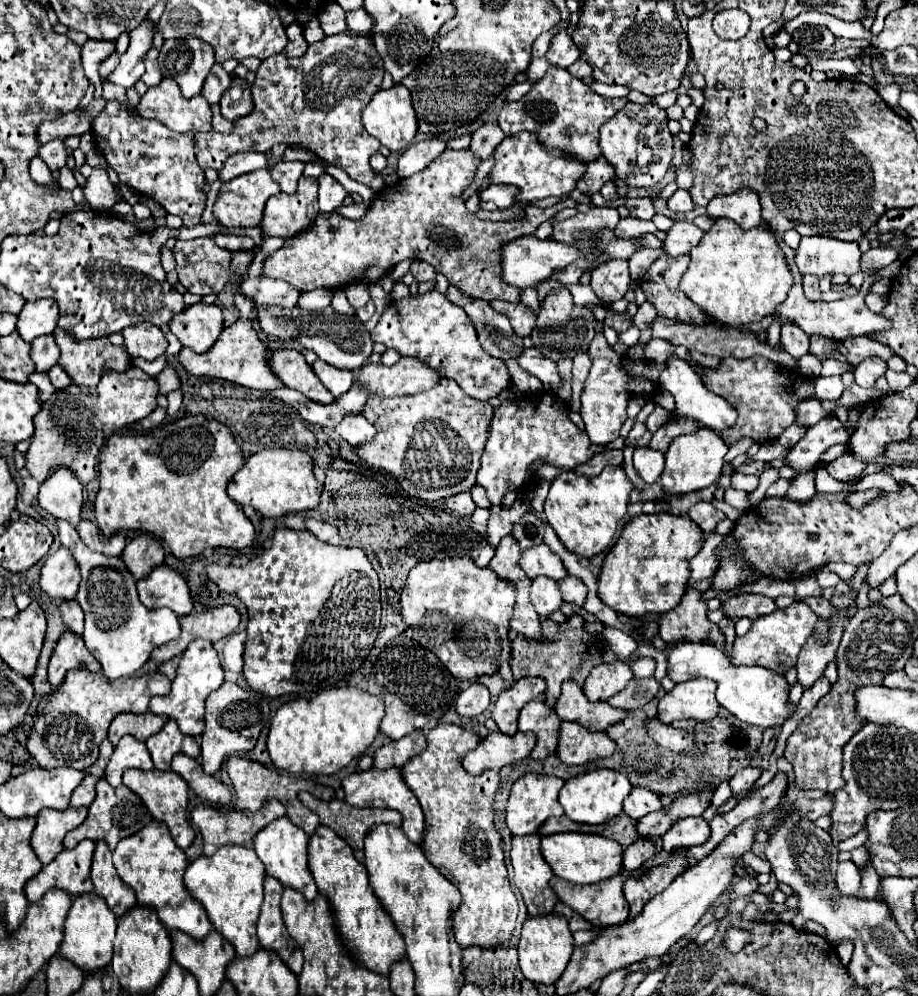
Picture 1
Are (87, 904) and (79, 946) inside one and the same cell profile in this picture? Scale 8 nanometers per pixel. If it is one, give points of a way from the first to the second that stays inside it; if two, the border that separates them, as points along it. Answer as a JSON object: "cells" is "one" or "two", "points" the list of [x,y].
{"cells":"one","points":[[85,925]]}

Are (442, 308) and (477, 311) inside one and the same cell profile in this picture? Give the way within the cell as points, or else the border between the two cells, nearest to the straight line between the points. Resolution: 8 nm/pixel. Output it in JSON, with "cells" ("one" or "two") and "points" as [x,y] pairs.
{"cells":"two","points":[[445,295],[454,305],[462,307],[466,312],[472,325],[476,328],[480,345],[492,357],[504,360]]}

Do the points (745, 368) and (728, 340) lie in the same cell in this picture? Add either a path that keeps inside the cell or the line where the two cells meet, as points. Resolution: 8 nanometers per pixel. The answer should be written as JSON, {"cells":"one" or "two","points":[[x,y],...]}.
{"cells":"two","points":[[722,359],[727,359],[728,357],[747,359],[754,355],[761,355],[776,363],[783,370],[794,369]]}

